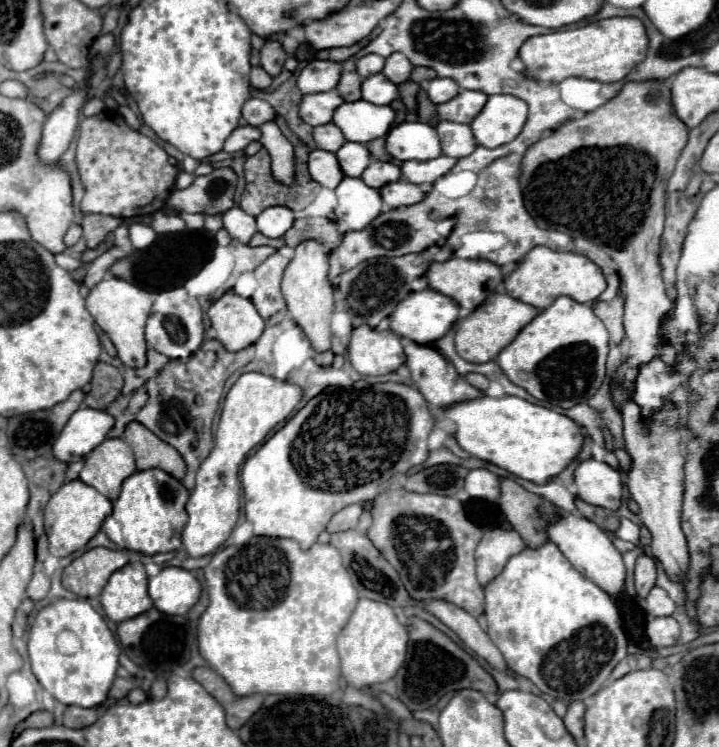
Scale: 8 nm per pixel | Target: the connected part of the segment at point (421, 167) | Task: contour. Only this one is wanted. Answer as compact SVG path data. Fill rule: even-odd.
M440 155L430 161L404 161L400 171L404 181L420 185L420 183L434 183L438 177L446 175L454 165L456 165L456 159Z

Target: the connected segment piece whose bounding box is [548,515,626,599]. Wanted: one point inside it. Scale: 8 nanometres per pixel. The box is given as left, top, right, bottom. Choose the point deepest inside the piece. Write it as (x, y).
(586, 546)

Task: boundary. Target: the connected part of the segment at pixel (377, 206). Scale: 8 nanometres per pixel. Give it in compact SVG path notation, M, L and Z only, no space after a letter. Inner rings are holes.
M344 177L334 193L338 197L334 213L350 229L364 229L382 213L382 197L378 197L378 191L370 189L362 179Z

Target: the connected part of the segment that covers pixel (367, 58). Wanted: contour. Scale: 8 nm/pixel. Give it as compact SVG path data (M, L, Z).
M364 55L356 61L356 71L362 79L366 79L366 77L382 71L382 61L386 61L386 59L378 57L378 55Z

